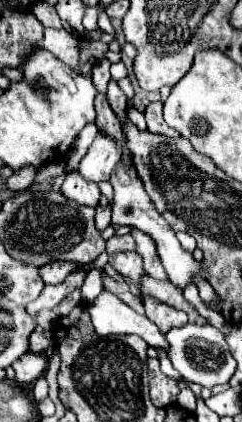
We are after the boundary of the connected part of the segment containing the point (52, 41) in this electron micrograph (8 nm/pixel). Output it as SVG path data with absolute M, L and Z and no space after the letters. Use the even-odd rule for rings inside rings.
M46 28L42 46L50 54L54 54L58 60L62 60L70 68L74 68L74 66L78 66L78 48L80 48L80 44L82 44L82 40L70 36L66 30Z

